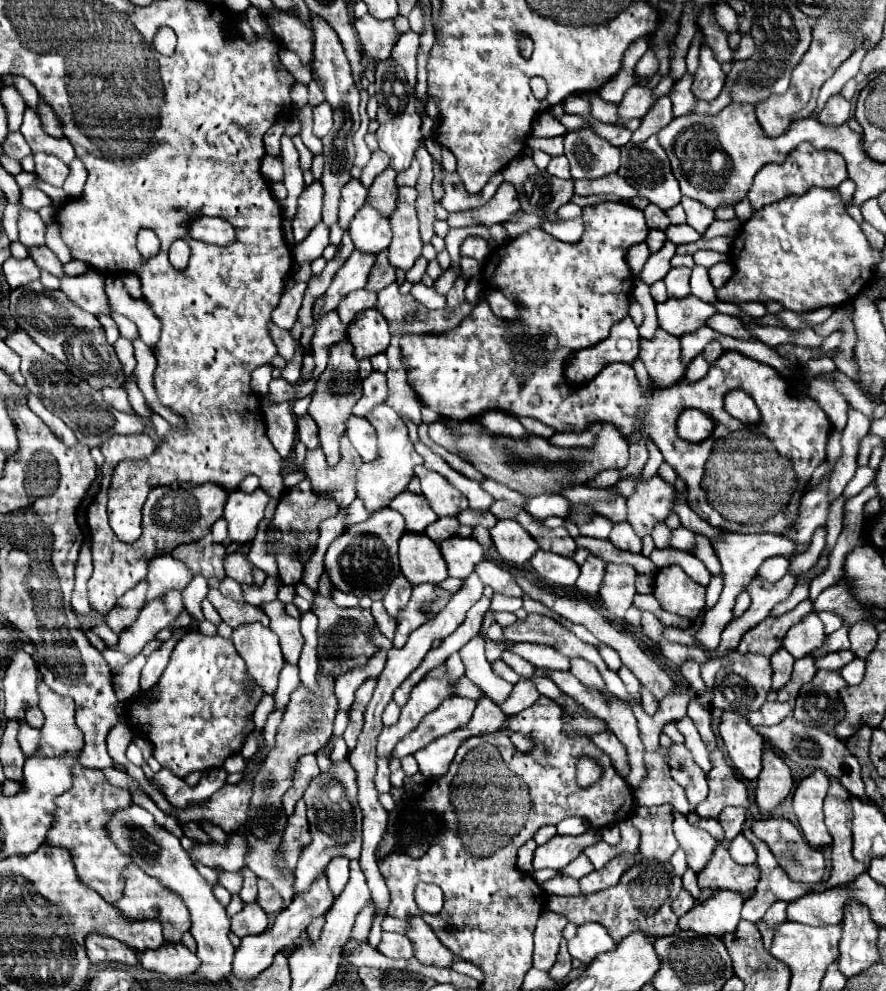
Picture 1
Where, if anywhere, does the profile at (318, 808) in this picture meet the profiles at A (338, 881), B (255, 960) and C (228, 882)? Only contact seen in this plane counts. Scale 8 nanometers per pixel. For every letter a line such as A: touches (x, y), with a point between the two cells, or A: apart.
A: touches (333, 858)
B: touches (310, 885)
C: apart

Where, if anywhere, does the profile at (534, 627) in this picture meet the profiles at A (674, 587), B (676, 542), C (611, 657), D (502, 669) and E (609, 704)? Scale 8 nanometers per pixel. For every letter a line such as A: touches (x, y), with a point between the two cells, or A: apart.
A: apart
B: apart
C: touches (605, 662)
D: apart
E: touches (616, 695)

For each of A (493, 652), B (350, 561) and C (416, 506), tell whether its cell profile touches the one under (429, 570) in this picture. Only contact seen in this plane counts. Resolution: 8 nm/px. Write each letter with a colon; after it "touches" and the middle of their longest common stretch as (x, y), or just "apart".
A: apart
B: touches (397, 551)
C: touches (414, 532)

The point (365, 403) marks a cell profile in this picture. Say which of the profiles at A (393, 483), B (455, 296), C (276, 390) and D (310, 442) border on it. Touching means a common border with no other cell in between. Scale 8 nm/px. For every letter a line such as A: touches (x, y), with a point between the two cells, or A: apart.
A: touches (373, 408)
B: apart
C: apart
D: apart

